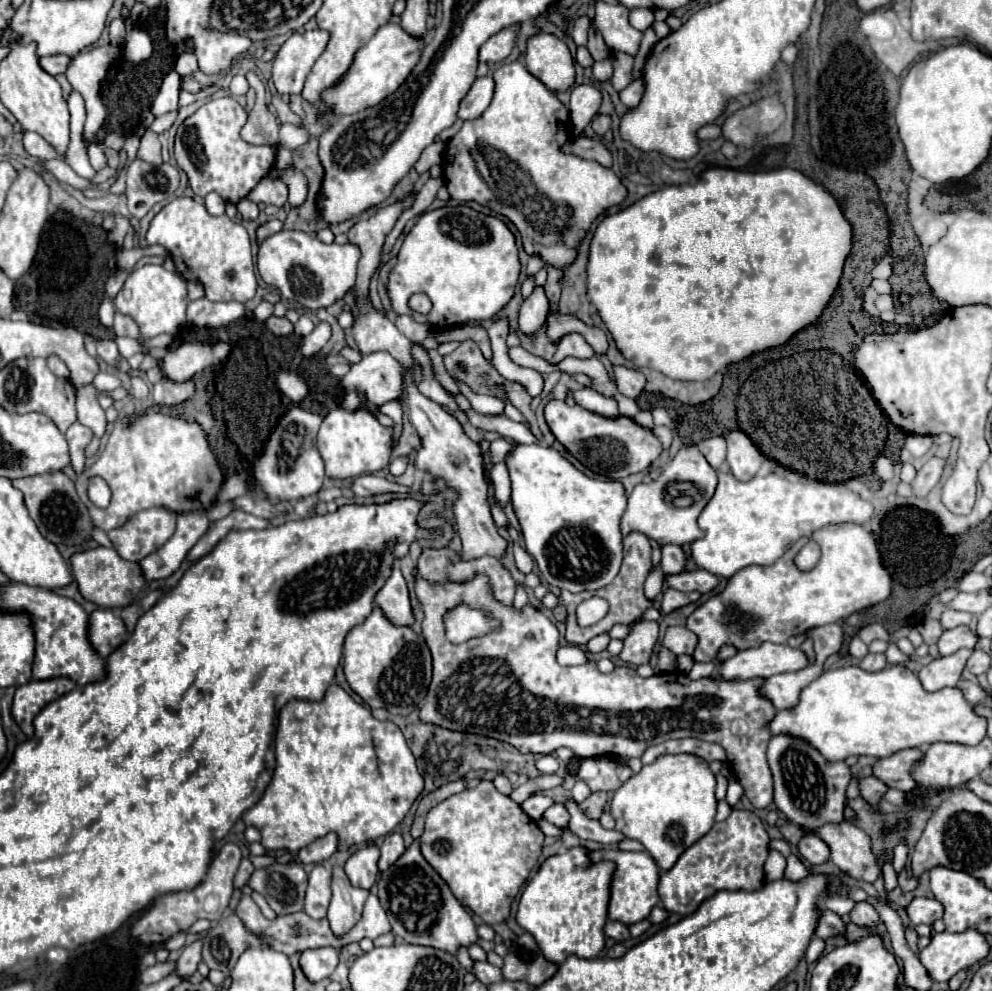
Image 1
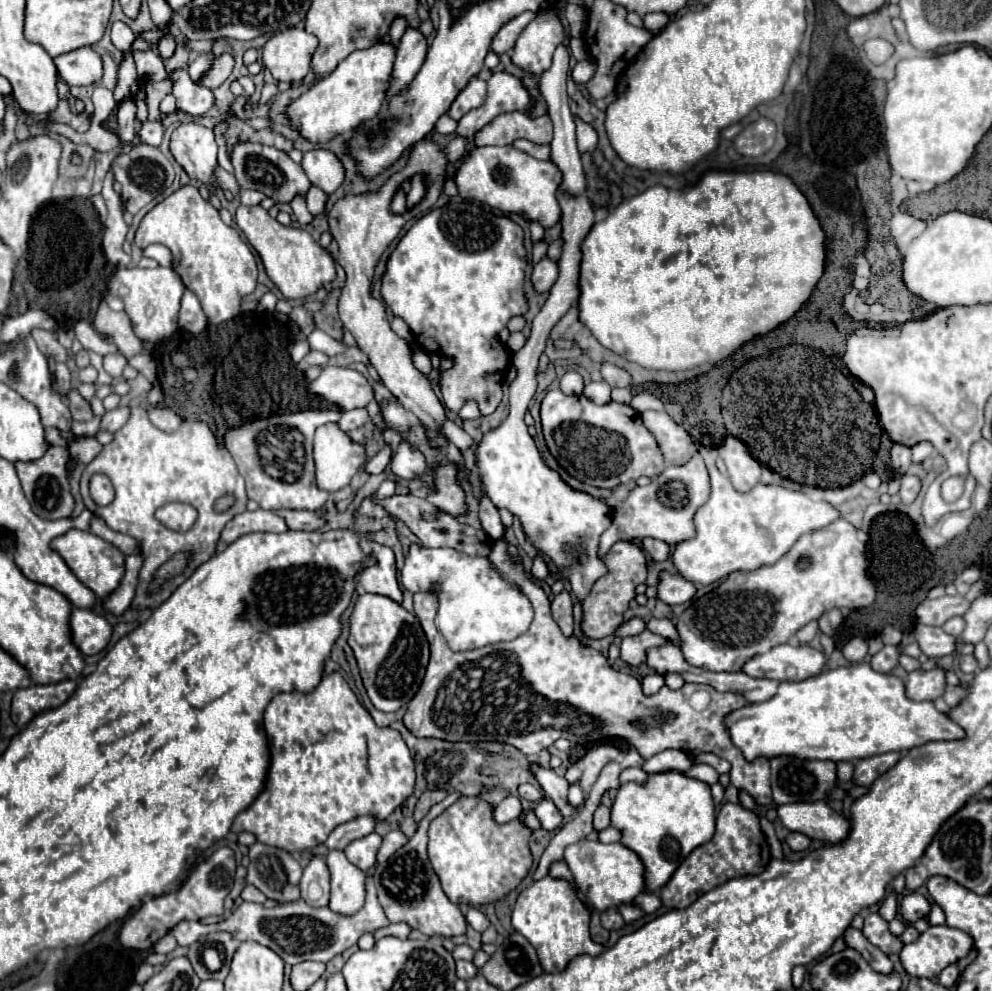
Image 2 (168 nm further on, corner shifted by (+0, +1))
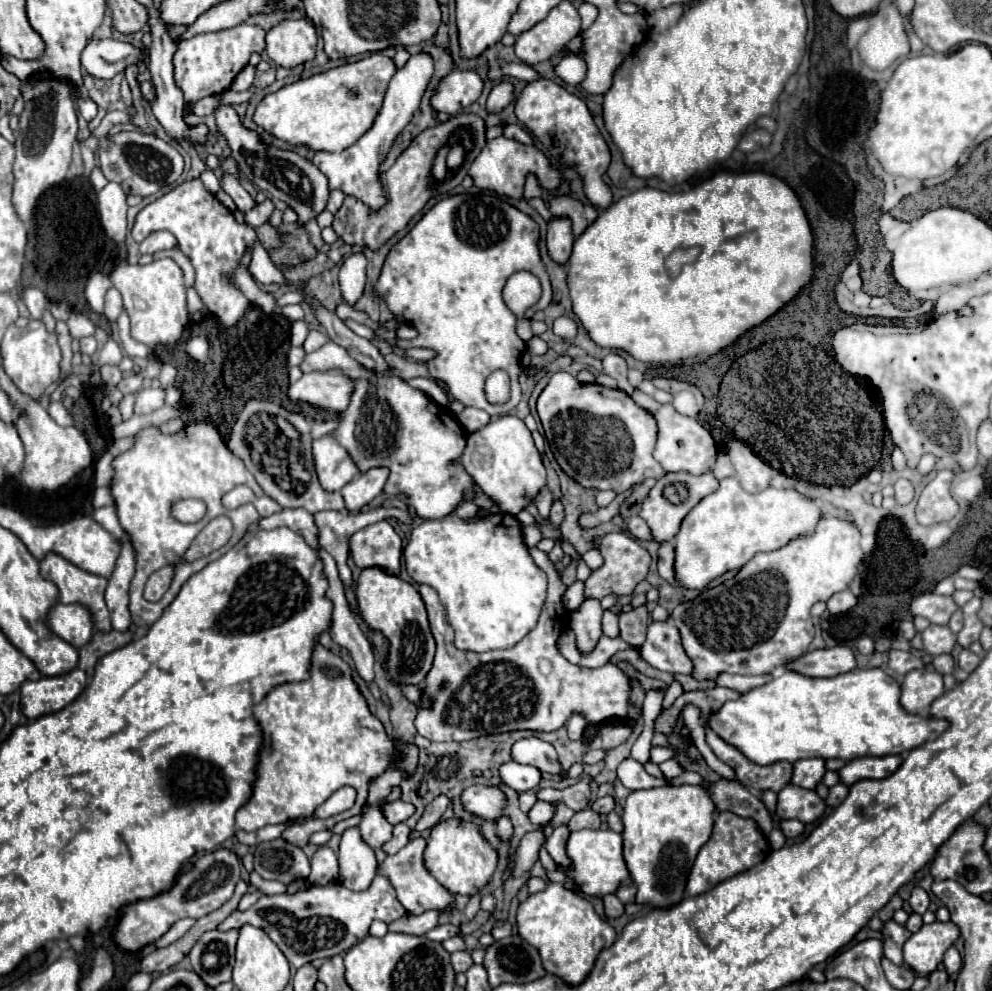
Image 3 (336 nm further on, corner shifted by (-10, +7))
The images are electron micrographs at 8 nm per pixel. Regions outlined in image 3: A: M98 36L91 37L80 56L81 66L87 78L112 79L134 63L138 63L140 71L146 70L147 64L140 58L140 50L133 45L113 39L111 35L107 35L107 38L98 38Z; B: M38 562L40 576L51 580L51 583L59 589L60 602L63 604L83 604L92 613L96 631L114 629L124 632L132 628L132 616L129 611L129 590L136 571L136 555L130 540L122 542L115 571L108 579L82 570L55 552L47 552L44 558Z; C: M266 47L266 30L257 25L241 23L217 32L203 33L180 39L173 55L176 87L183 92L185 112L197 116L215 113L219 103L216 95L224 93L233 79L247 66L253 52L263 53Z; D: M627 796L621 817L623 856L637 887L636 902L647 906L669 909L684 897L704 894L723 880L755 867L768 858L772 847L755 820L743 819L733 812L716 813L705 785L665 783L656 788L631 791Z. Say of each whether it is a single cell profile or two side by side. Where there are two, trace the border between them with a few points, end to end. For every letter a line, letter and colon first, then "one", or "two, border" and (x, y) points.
A: one
B: two, border (108, 579), (103, 598), (112, 628)
C: two, border (215, 96), (207, 95), (204, 98), (195, 100), (185, 108)
D: two, border (717, 814), (710, 836), (698, 850), (691, 864), (684, 886), (685, 895)

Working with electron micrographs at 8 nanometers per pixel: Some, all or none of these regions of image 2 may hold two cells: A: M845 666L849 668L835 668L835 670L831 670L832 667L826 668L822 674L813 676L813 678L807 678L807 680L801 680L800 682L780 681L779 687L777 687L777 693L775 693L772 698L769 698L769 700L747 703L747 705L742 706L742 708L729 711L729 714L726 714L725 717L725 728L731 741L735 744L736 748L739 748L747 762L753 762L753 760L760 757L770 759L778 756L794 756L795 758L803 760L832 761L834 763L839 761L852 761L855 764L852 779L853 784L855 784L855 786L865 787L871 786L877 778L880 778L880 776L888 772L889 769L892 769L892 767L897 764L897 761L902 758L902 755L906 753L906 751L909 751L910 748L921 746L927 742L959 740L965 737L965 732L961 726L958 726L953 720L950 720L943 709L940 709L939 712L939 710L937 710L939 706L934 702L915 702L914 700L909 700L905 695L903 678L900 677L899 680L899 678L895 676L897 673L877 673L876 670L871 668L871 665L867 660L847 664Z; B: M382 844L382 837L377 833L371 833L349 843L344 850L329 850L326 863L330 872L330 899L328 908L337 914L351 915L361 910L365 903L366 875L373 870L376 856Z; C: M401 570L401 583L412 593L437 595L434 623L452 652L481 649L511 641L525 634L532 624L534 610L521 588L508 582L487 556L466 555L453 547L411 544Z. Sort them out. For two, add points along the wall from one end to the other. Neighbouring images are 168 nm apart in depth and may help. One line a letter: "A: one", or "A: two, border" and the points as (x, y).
A: two, border (902, 754), (898, 751), (889, 751), (887, 753), (862, 757), (854, 762)
B: two, border (344, 850), (344, 854), (367, 873)
C: one

